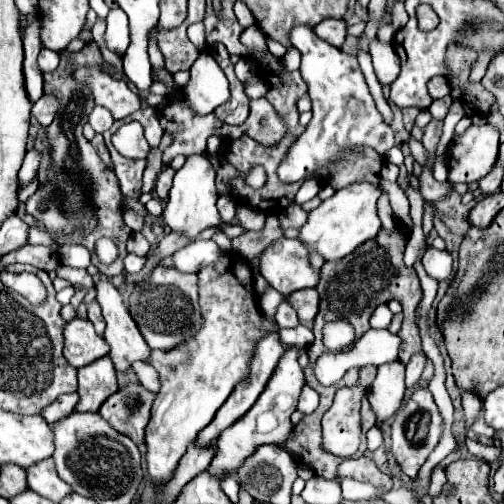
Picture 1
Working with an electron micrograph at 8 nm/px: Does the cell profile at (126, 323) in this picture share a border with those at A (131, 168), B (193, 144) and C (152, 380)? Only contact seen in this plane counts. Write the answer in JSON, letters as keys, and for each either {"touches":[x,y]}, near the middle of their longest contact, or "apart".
{"A":"apart","B":"apart","C":{"touches":[134,362]}}

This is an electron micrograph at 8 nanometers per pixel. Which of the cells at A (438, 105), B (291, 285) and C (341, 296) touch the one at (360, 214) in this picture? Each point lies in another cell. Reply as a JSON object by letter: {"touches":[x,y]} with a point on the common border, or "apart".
{"A":"apart","B":{"touches":[303,246]},"C":{"touches":[356,248]}}

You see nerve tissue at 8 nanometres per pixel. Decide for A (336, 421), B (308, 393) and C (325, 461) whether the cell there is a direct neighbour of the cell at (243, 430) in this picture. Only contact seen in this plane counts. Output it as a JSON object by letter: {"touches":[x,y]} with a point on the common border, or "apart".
{"A":"apart","B":{"touches":[299,397]},"C":{"touches":[291,436]}}

